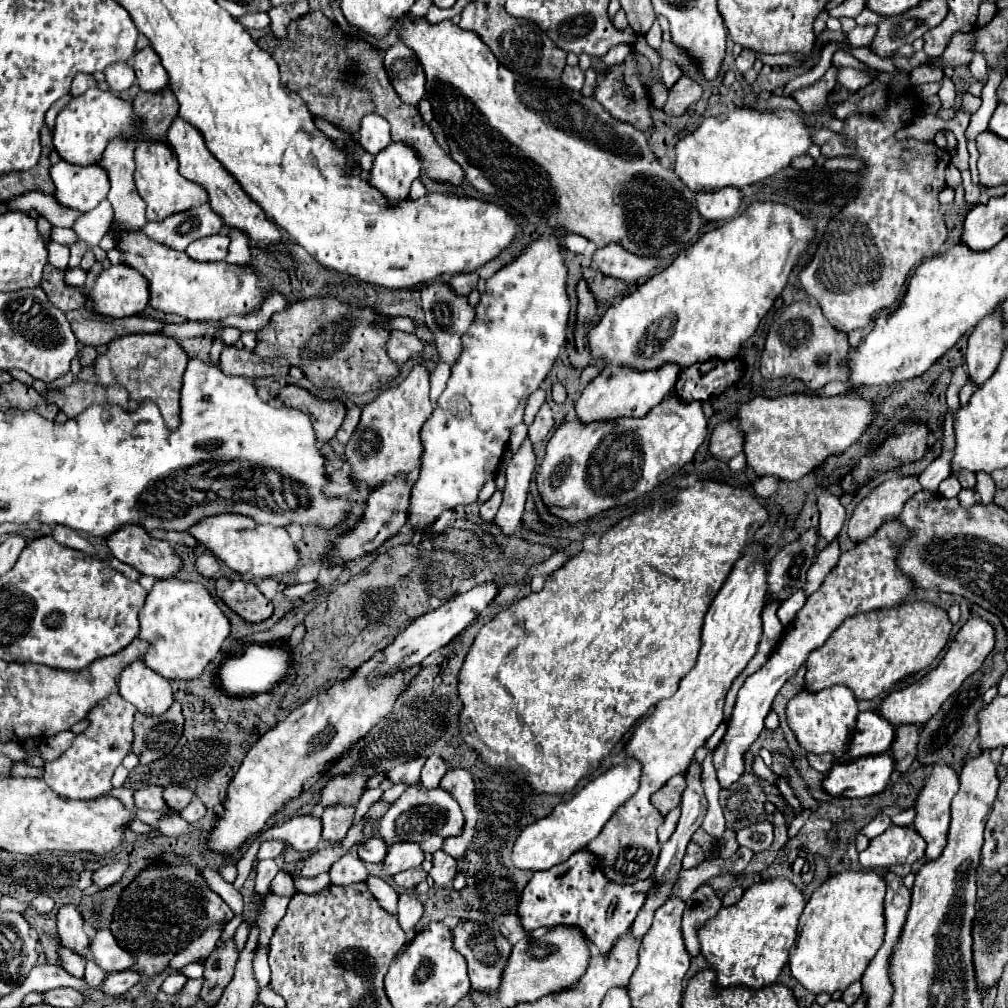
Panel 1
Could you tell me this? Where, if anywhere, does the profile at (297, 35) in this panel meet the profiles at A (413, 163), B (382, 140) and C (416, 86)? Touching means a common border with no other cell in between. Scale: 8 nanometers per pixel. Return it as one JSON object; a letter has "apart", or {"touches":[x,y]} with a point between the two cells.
{"A":{"touches":[411,149]},"B":{"touches":[380,116]},"C":{"touches":[392,85]}}

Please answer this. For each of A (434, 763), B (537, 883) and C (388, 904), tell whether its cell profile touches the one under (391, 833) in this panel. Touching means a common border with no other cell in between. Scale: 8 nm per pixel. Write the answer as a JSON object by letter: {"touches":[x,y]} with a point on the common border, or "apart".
{"A":{"touches":[428,787]},"B":"apart","C":"apart"}

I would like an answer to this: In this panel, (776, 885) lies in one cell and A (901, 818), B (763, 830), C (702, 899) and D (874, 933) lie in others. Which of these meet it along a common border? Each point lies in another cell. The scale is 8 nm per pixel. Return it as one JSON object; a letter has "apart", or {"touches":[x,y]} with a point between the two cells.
{"A":"apart","B":"apart","C":{"touches":[702,925]},"D":{"touches":[796,935]}}

